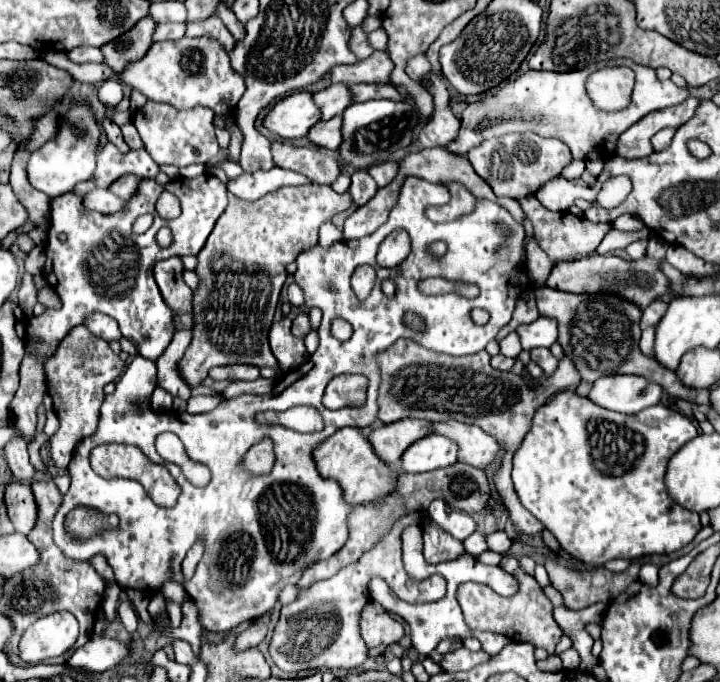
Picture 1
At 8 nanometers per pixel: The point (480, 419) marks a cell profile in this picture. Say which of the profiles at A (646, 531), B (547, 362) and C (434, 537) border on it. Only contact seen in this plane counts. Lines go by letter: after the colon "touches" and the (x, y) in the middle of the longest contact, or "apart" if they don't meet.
A: touches (518, 447)
B: touches (554, 370)
C: apart

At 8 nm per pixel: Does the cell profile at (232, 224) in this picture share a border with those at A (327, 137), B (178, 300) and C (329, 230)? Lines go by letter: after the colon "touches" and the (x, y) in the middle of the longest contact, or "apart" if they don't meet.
A: apart
B: touches (191, 301)
C: touches (319, 229)

